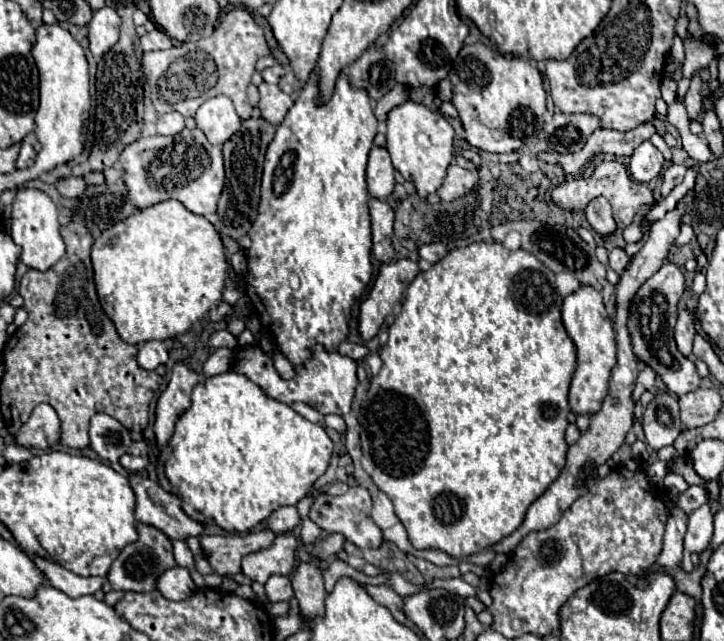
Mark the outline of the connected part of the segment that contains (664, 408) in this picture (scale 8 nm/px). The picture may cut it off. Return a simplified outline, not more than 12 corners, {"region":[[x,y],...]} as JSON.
{"region":[[657,395],[643,413],[643,433],[657,451],[681,433],[679,403]]}

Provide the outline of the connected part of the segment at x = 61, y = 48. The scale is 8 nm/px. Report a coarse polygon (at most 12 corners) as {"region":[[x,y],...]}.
{"region":[[41,23],[31,53],[41,79],[27,181],[83,151],[91,109],[83,47]]}

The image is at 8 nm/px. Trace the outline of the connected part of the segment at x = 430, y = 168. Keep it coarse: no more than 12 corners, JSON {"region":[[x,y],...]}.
{"region":[[415,101],[387,115],[393,167],[425,199],[453,159],[453,127]]}

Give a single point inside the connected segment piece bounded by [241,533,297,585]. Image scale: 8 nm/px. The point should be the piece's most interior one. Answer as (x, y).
(278, 559)

